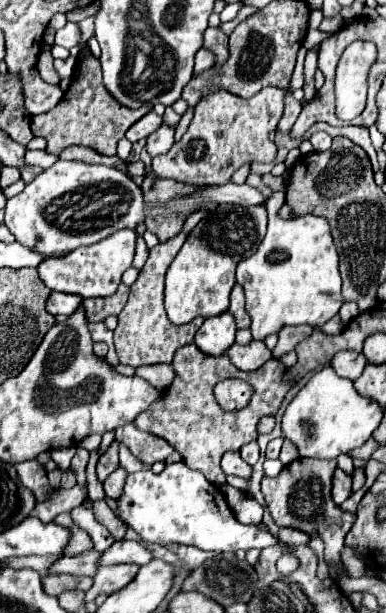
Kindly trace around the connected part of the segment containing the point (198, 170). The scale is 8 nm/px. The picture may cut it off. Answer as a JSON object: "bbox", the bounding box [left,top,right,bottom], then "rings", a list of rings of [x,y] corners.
{"bbox":[152,46,306,185],"rings":[[[301,46],[288,89],[266,87],[260,95],[250,99],[230,95],[230,91],[224,89],[204,95],[194,107],[194,119],[184,137],[174,143],[166,155],[152,159],[152,171],[156,177],[174,179],[186,185],[224,185],[230,181],[232,173],[246,163],[272,163],[276,159],[276,145],[268,135],[276,129],[276,123],[282,117],[286,93],[302,87],[304,83],[304,57],[306,47]]]}

